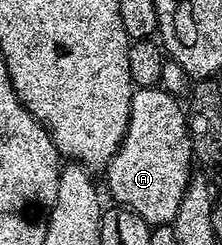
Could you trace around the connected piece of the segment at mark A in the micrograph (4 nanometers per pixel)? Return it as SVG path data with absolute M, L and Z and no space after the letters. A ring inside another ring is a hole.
M160 87L134 88L125 137L104 170L109 193L117 200L114 202L135 211L150 227L170 224L175 211L179 211L194 165L189 122L182 102Z

